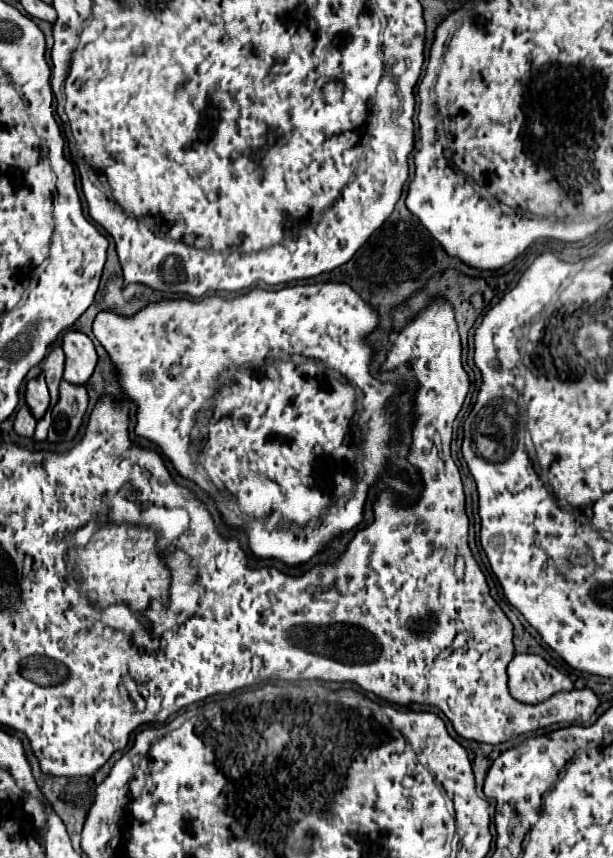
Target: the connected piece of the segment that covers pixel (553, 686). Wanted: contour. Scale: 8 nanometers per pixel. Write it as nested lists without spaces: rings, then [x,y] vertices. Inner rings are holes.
[[[536,654],[514,656],[514,660],[508,664],[508,686],[510,694],[524,704],[538,704],[556,692],[574,688],[568,676],[560,674]]]

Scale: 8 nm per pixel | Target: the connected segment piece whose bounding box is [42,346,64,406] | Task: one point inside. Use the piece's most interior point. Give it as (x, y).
(53, 366)

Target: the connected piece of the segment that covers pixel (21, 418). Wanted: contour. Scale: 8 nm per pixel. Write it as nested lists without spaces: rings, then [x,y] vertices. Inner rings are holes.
[[[24,406],[18,410],[16,420],[14,420],[14,428],[16,434],[24,436],[24,438],[32,438],[34,436],[34,428],[36,428],[36,418],[30,414],[30,410]]]

